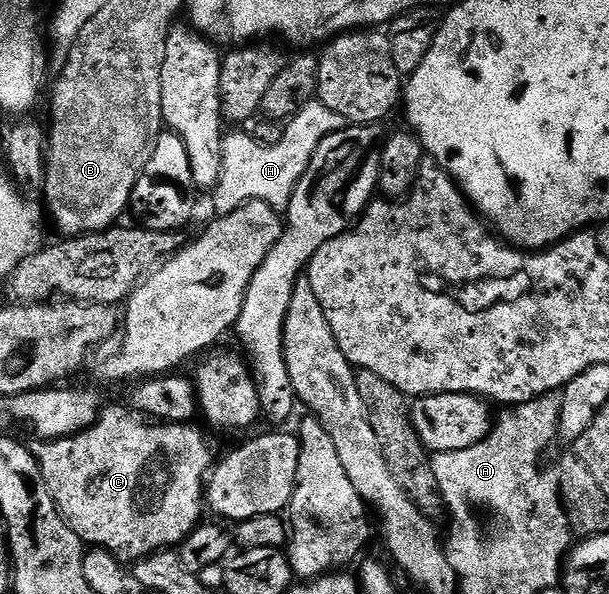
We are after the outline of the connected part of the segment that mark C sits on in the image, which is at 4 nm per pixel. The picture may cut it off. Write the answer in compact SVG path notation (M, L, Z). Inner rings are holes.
M106 404L91 428L77 433L74 437L63 437L59 441L38 440L37 445L32 446L32 451L41 464L43 479L55 499L57 509L71 527L71 531L75 531L75 535L79 535L82 543L89 547L105 549L114 557L120 557L122 562L136 563L143 557L149 557L152 553L169 551L180 546L181 542L189 537L198 525L202 524L201 505L203 509L203 502L207 497L207 478L214 468L215 457L213 461L213 445L205 438L206 430L204 428L196 429L195 426L196 424L193 423L150 423L142 414L132 408L124 409L121 405Z

